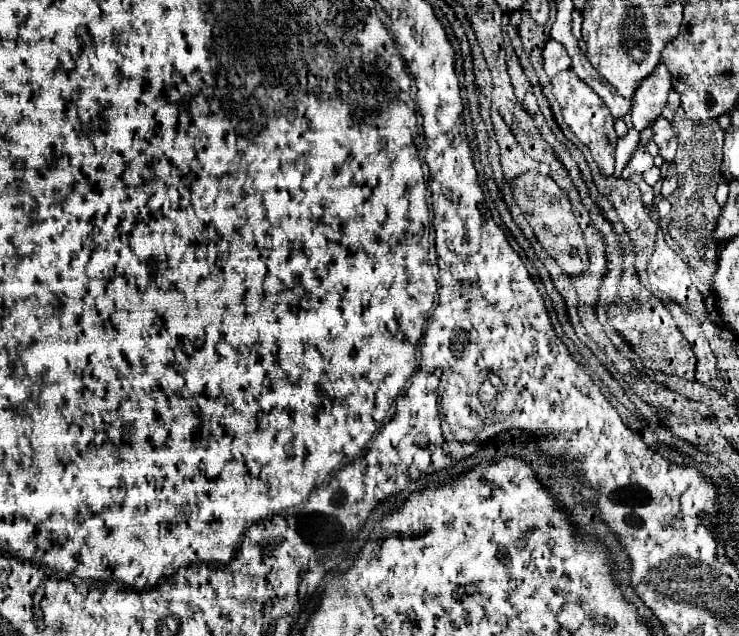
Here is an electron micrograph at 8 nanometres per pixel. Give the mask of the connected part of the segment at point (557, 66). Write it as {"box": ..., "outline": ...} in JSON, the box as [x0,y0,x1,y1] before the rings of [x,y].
{"box":[544,39,571,77],"outline":[[[551,39],[546,44],[544,49],[544,71],[548,77],[554,77],[556,73],[570,69],[571,59],[565,47]]]}

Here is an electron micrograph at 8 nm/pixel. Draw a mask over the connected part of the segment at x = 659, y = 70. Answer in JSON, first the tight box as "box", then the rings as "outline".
{"box":[632,63,670,133],"outline":[[[660,63],[660,67],[656,67],[656,71],[652,71],[648,79],[644,79],[632,99],[632,123],[638,133],[660,117],[670,89],[668,69]]]}

